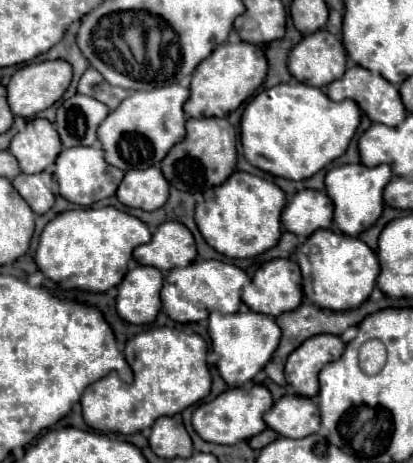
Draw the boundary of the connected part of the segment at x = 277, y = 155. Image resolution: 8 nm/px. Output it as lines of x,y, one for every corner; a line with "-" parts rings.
281,83
275,85
273,89
263,89
259,91
251,103
245,107
243,117
241,117
241,143
243,143
243,153
245,159
253,165
259,167
275,177
285,177
293,181
309,179
317,171
321,171
325,165
329,165
333,159
341,157
353,139
357,127
359,127
361,111
359,105
353,99
345,101
331,101
321,89
305,85
305,83

